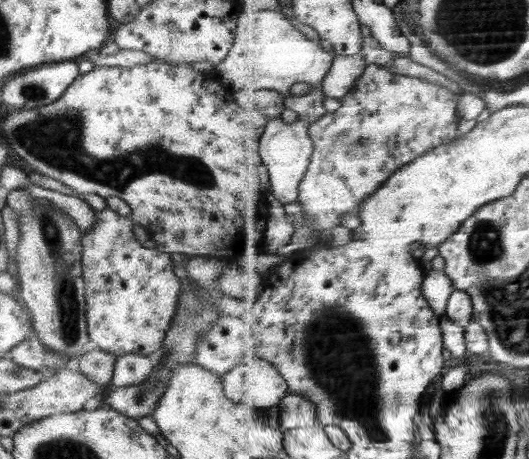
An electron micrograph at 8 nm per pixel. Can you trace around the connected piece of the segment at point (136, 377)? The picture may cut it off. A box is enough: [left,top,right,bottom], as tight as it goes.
[112,354,156,388]

